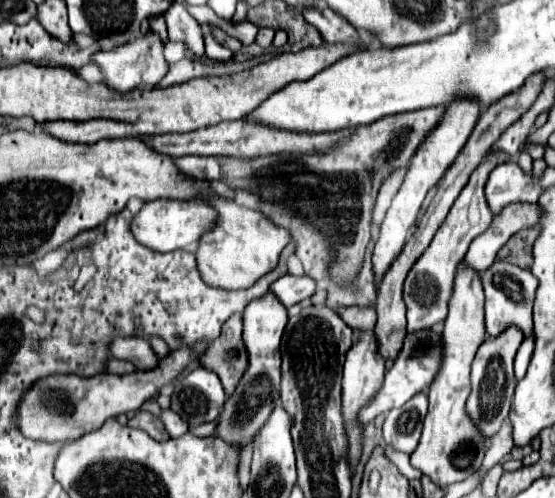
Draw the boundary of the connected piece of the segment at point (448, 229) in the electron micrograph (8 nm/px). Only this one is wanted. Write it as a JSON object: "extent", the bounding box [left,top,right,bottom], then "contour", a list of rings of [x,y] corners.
{"extent":[404,150,512,332],"contour":[[[490,150],[488,156],[484,156],[484,160],[472,172],[472,176],[470,176],[468,184],[464,186],[464,190],[456,198],[452,210],[448,212],[444,224],[438,228],[438,232],[432,238],[430,246],[426,248],[426,252],[412,266],[408,278],[404,282],[404,302],[406,302],[406,308],[408,308],[408,312],[406,312],[408,332],[418,330],[418,328],[430,328],[436,322],[442,322],[446,318],[448,300],[452,296],[456,266],[466,256],[470,242],[476,236],[480,236],[492,224],[492,212],[490,212],[490,208],[486,204],[486,198],[484,198],[484,184],[488,180],[488,174],[492,172],[492,168],[496,168],[498,164],[508,162],[508,160],[512,160],[512,156],[508,156],[504,152],[498,152],[498,150]]]}

